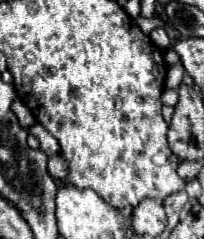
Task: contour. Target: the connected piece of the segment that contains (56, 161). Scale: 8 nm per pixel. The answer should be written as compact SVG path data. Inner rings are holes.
M55 155L55 157L49 159L49 171L51 171L53 177L57 177L57 179L65 179L67 169L69 169L69 167L67 167L67 163L65 163L65 159L63 159L61 155Z

